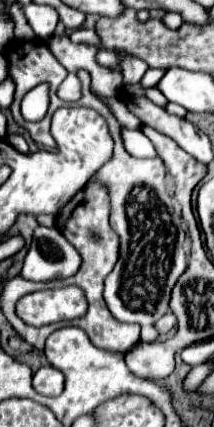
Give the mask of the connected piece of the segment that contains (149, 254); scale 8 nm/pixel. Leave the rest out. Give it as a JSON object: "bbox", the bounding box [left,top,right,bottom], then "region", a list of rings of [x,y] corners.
{"bbox":[78,71,186,343],"region":[[[80,71],[80,81],[82,99],[78,101],[78,105],[92,107],[102,113],[114,139],[114,157],[95,175],[110,193],[110,225],[120,237],[120,259],[112,273],[106,277],[104,299],[110,313],[118,321],[138,323],[142,327],[140,339],[152,343],[158,337],[154,323],[168,311],[170,291],[186,269],[186,231],[182,227],[182,217],[174,215],[172,197],[166,193],[164,163],[160,159],[136,159],[128,155],[118,135],[120,123],[110,113],[110,109],[90,91],[86,71]]]}

